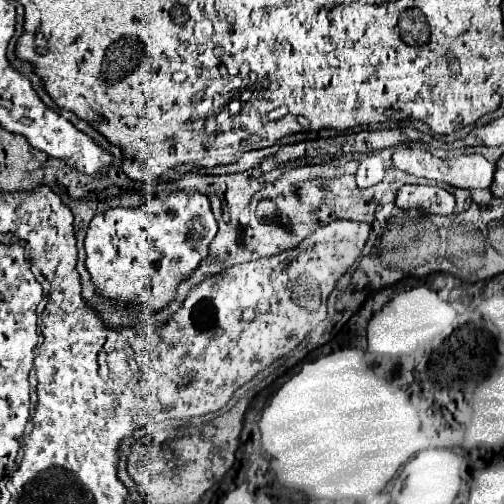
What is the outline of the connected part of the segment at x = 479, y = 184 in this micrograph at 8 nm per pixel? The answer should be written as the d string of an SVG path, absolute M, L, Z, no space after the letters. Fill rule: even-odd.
M407 146L407 148L397 148L391 156L395 168L407 172L407 174L415 174L421 178L429 178L435 182L443 182L455 188L489 188L493 184L493 174L495 174L495 166L489 164L483 156L479 154L471 154L471 156L455 156L451 160L441 160L435 158L433 154L429 154L427 150L419 148L419 146Z

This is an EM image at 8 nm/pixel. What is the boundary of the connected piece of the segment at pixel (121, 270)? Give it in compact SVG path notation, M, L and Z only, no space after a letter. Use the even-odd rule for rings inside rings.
M171 190L169 196L153 196L137 208L111 208L103 214L97 214L85 236L85 264L87 270L99 288L101 296L117 298L129 304L135 304L131 310L141 310L145 314L155 314L165 304L171 302L175 288L181 280L197 268L199 262L207 258L209 242L217 234L217 222L211 212L211 202L205 194L197 190Z

